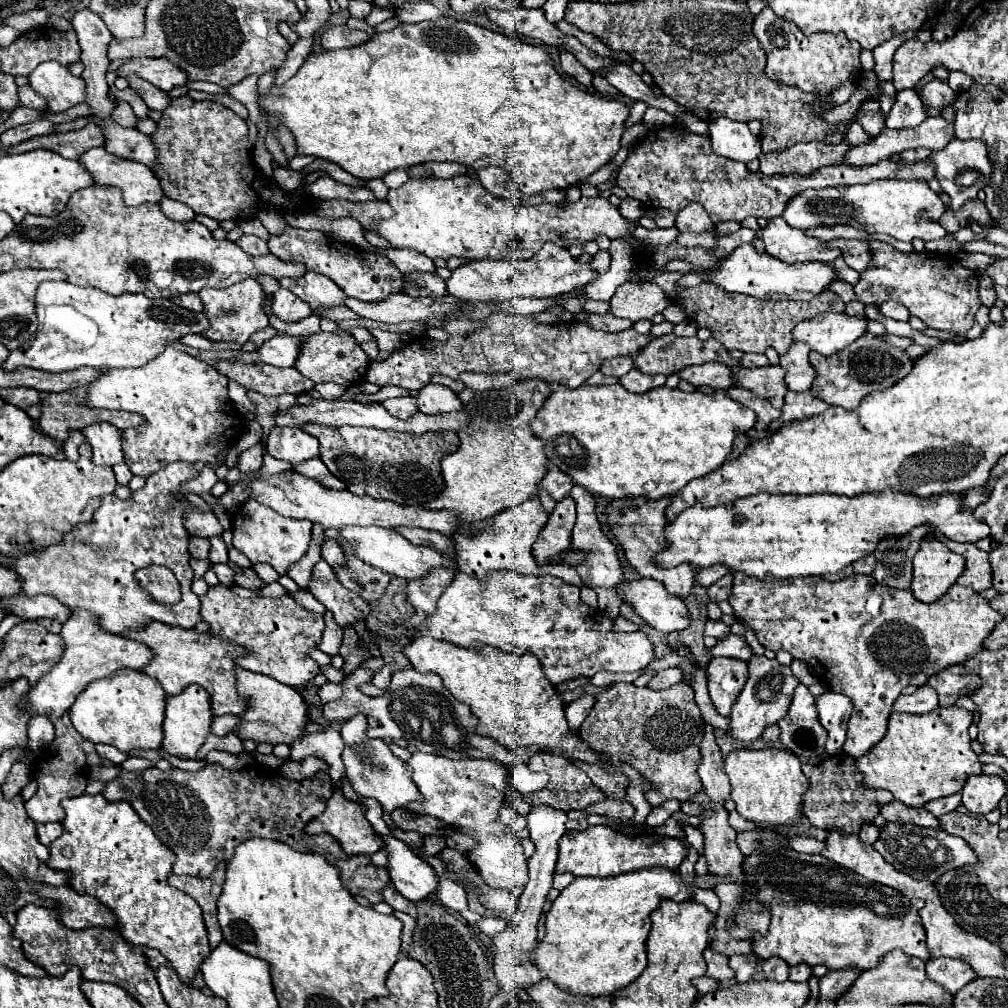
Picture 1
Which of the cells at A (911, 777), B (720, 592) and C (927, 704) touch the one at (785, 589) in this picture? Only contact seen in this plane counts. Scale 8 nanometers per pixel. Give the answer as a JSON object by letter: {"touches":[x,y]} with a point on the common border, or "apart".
{"A":{"touches":[880,740]},"B":{"touches":[731,587]},"C":{"touches":[895,701]}}

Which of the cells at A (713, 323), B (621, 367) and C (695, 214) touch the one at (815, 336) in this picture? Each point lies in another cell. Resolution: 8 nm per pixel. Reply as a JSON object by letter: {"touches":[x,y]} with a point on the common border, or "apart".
{"A":{"touches":[813,317]},"B":"apart","C":"apart"}

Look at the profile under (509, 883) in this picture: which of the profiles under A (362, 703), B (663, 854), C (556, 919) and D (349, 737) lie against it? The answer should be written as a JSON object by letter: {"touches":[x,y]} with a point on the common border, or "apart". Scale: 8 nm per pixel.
{"A":{"touches":[442,755]},"B":"apart","C":"apart","D":{"touches":[415,784]}}

